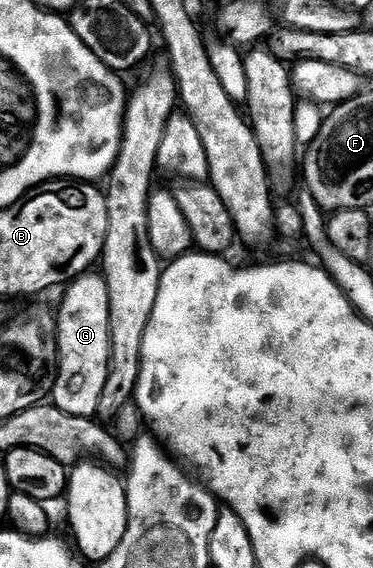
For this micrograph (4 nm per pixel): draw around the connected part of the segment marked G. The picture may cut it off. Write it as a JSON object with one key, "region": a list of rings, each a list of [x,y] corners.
{"region":[[[96,272],[80,275],[64,292],[64,311],[58,314],[59,373],[50,398],[62,412],[70,412],[70,416],[91,418],[97,413],[111,372],[111,296],[106,278]]]}

